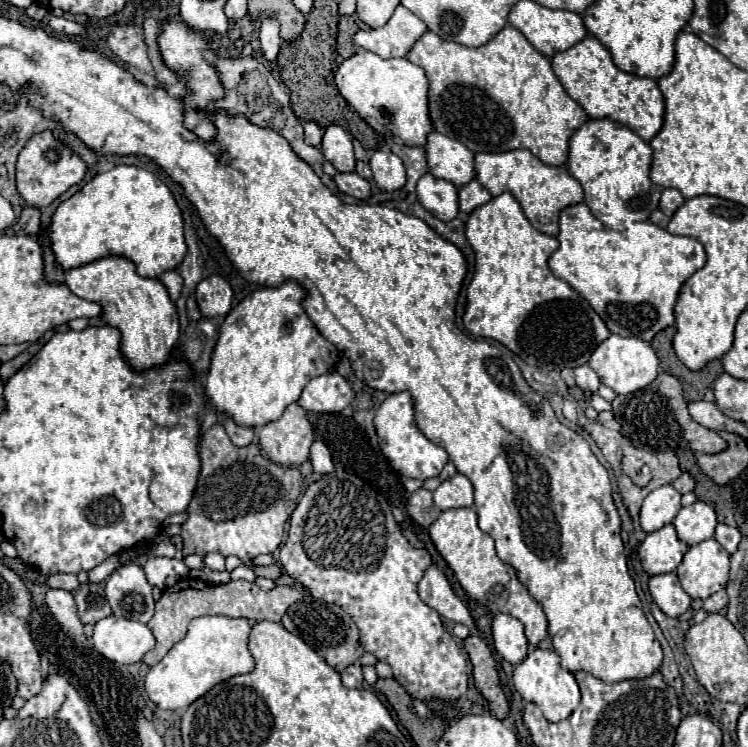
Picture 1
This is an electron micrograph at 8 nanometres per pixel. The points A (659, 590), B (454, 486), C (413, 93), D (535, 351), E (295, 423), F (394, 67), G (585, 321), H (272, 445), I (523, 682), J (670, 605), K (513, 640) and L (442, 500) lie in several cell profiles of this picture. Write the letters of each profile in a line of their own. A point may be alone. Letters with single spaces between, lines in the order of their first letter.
A J
B L
C F
D G
E H
I
K

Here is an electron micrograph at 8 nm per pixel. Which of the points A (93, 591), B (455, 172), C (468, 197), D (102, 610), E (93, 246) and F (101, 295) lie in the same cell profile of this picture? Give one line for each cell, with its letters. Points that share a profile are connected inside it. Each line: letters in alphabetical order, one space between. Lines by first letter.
A D
B
C
E
F

